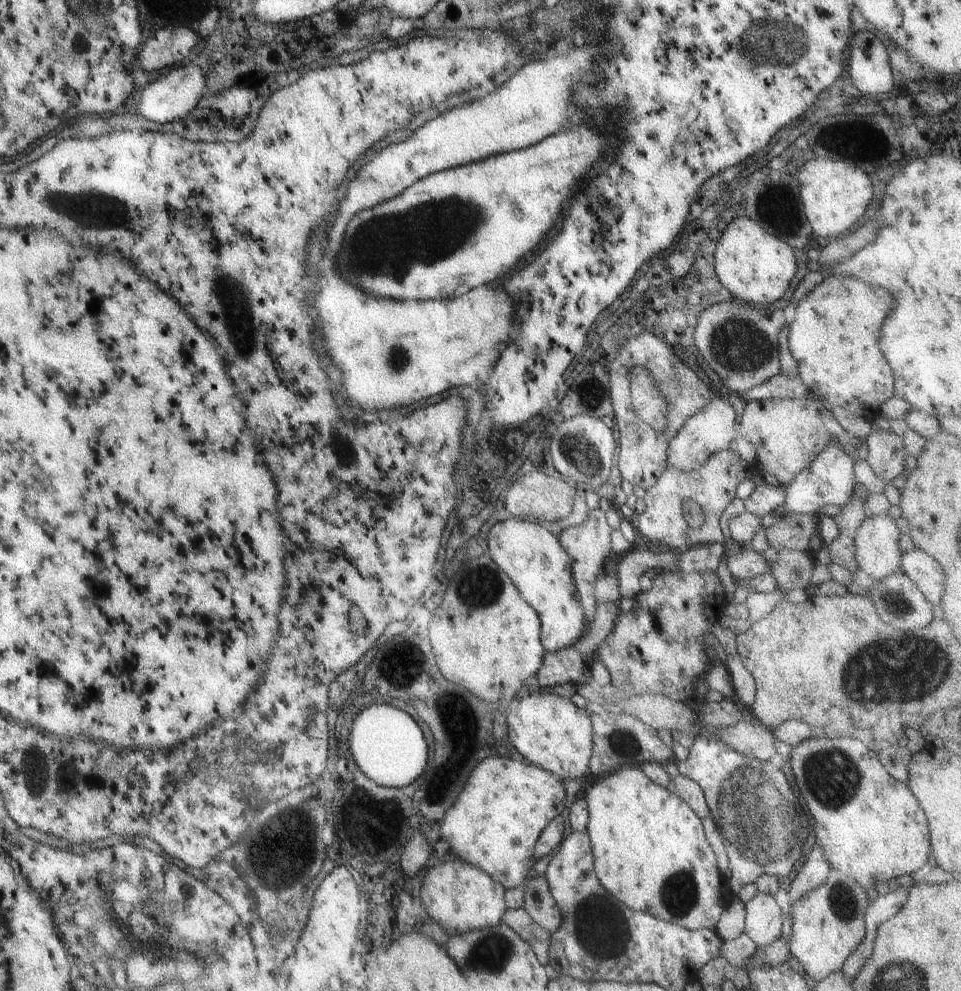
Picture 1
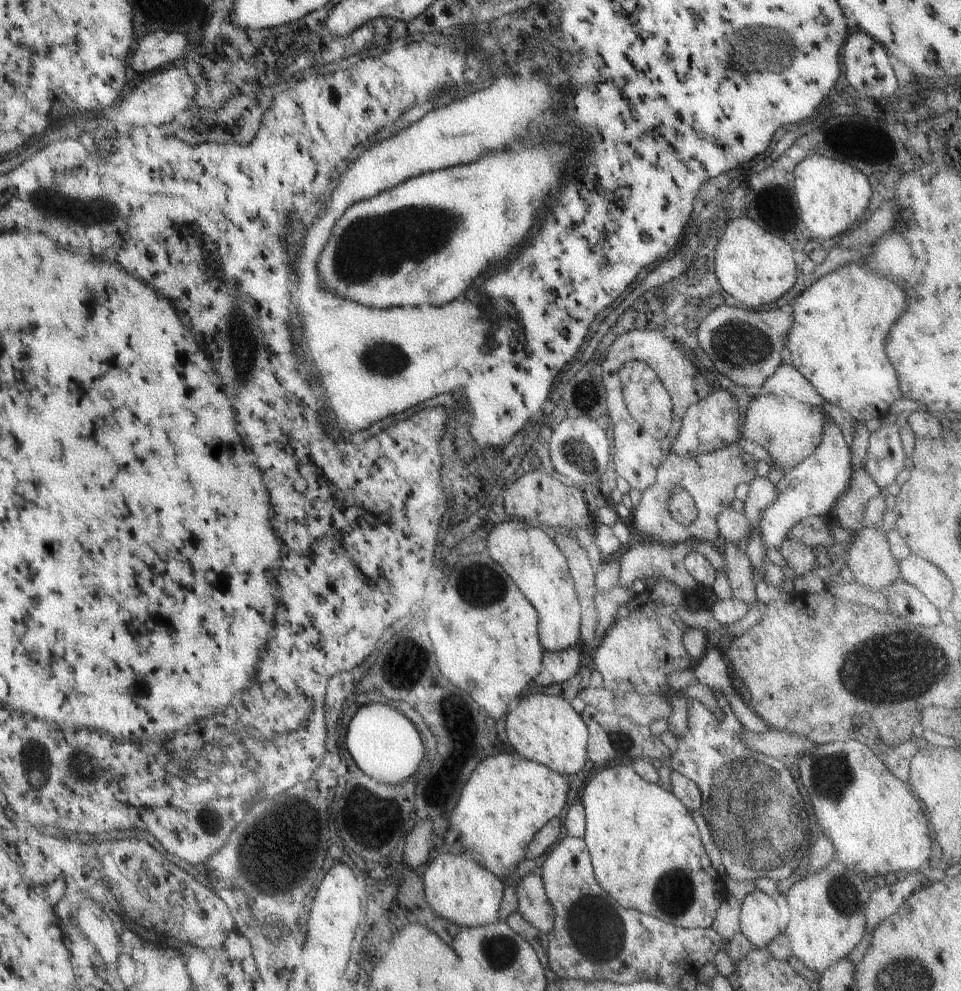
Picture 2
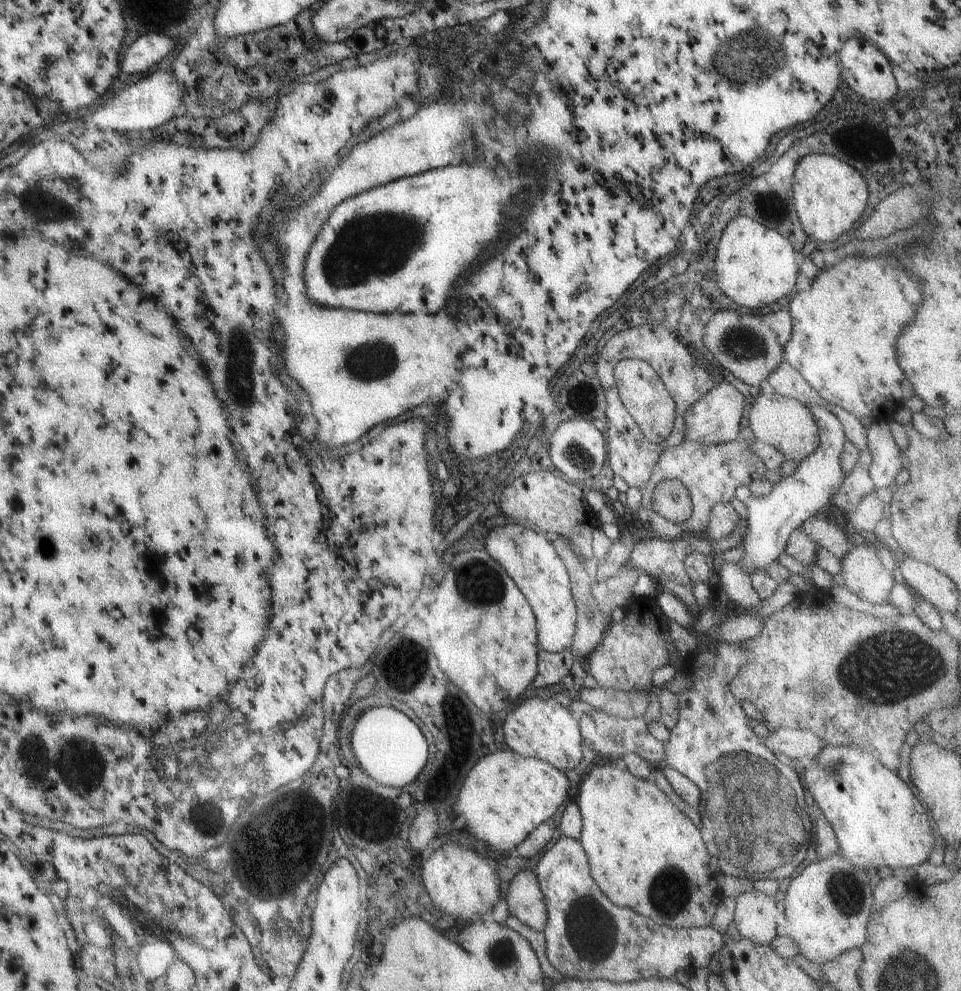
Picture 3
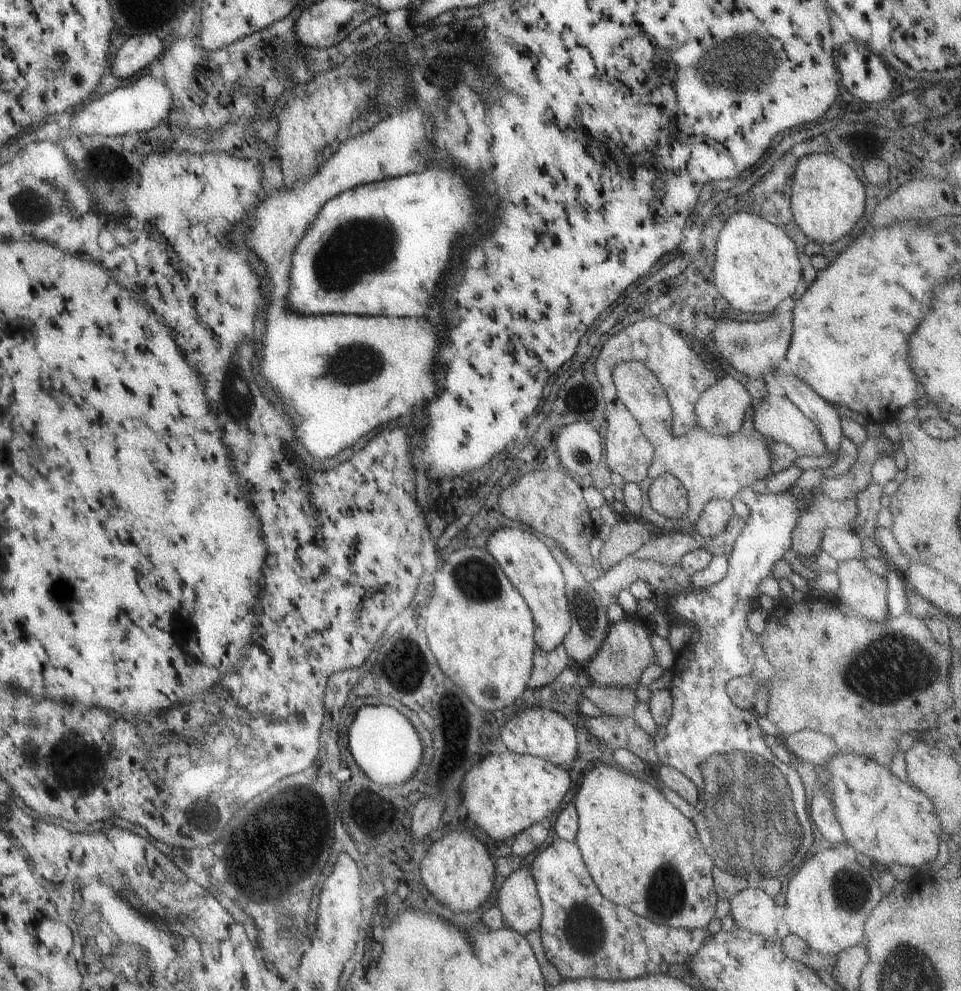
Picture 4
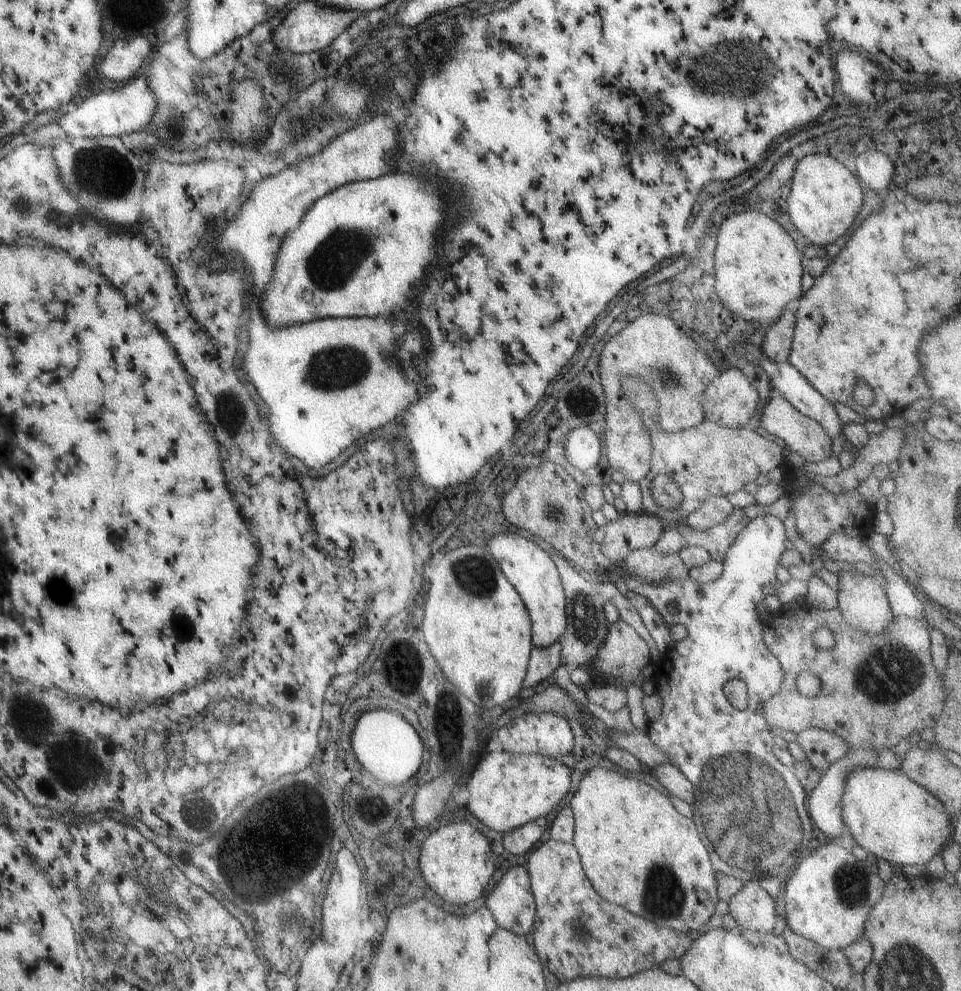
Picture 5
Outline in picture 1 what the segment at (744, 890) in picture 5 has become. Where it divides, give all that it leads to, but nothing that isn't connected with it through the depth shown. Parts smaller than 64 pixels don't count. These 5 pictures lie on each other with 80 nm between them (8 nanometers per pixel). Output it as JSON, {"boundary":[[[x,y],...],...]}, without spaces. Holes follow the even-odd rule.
{"boundary":[[[757,893],[744,903],[743,933],[757,947],[766,947],[770,942],[780,938],[781,920],[779,918],[781,918],[781,912],[773,896]]]}

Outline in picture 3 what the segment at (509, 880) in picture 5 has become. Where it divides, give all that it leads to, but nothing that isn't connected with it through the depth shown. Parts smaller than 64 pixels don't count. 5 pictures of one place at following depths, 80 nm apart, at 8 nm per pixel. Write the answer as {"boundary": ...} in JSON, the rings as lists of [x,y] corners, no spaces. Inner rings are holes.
{"boundary":[[[532,870],[520,871],[509,882],[505,892],[509,916],[536,931],[546,923],[546,906],[536,876]]]}

